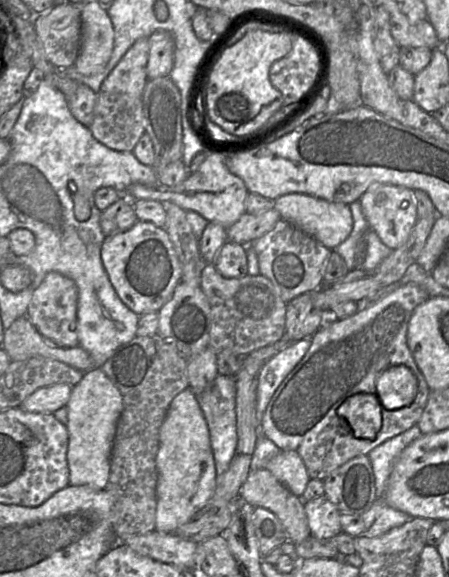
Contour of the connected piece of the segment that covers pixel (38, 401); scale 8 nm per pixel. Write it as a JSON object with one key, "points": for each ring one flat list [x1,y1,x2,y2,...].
{"points":[[58,383,37,389,28,396,21,406,25,411,38,413,54,413,67,405,72,386]]}

